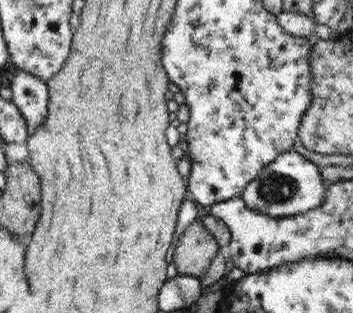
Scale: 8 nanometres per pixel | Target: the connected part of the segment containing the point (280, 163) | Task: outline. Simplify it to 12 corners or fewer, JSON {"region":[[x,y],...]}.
{"region":[[292,148],[240,197],[286,218],[318,209],[329,184]]}

